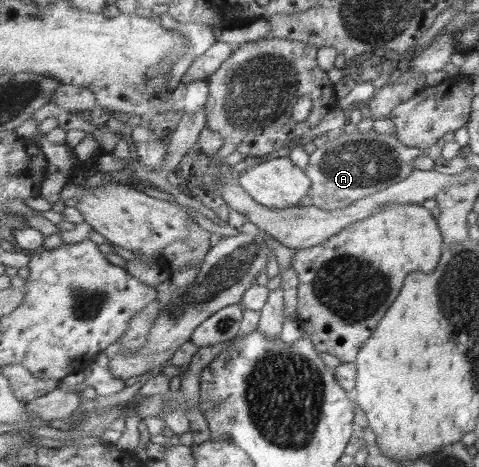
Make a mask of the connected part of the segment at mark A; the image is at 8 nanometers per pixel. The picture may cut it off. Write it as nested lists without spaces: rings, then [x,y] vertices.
[[[370,130],[360,133],[340,133],[333,140],[326,141],[323,145],[317,146],[308,156],[308,164],[304,166],[304,174],[309,178],[310,186],[305,196],[300,198],[298,206],[315,206],[316,208],[330,211],[339,209],[347,204],[359,200],[385,189],[391,184],[404,180],[412,172],[412,160],[426,154],[426,150],[404,146],[394,135],[379,133]]]

